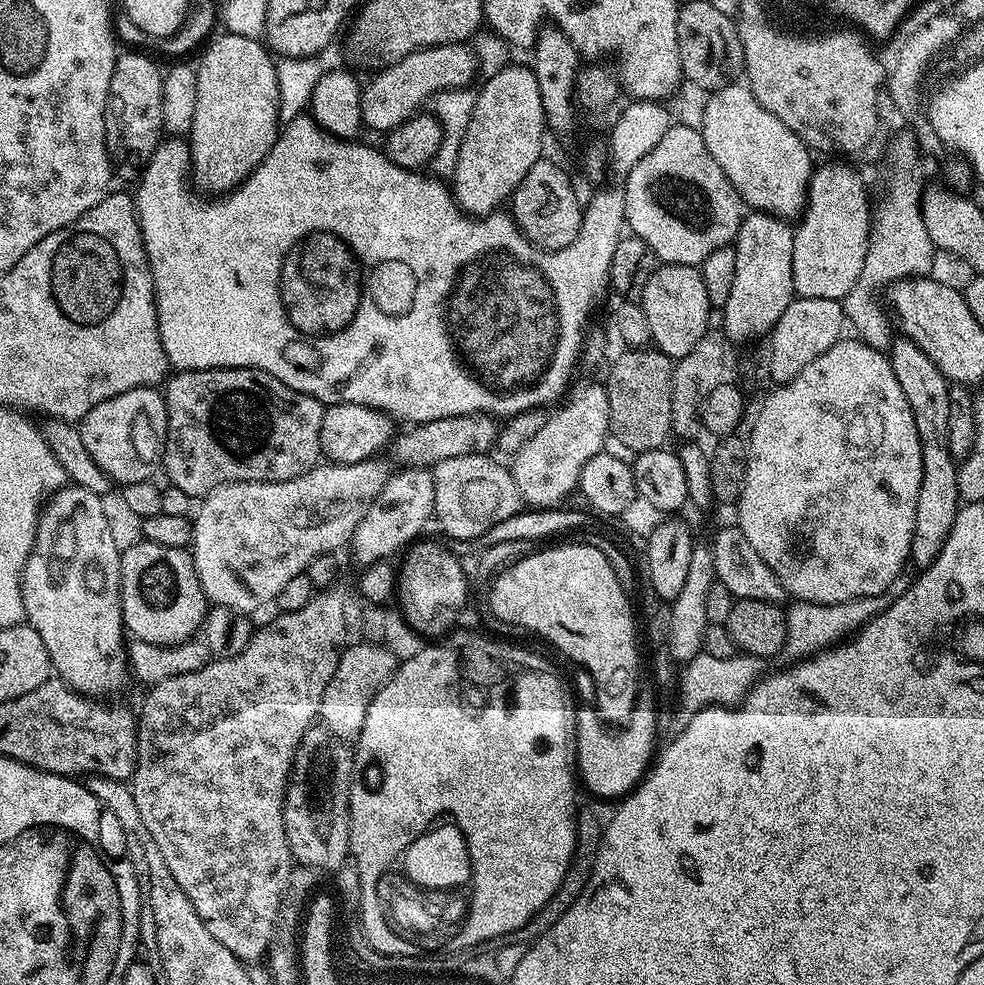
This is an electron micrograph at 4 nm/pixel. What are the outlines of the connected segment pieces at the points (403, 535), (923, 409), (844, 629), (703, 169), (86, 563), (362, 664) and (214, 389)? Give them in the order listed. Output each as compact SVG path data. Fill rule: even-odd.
M400 468L389 475L378 498L374 498L362 522L358 522L350 541L352 556L360 566L388 560L399 548L407 549L419 537L416 535L433 519L434 490L435 480L429 469Z
M893 339L890 359L894 378L898 378L898 386L902 386L906 402L910 402L910 414L914 414L914 426L918 426L924 451L922 490L918 494L918 514L914 514L914 538L910 542L911 563L916 563L917 569L923 570L938 558L946 538L950 538L954 518L962 507L958 490L958 460L957 457L952 457L953 389L942 370L938 370L938 366L926 358L926 354L913 340Z
M905 570L882 590L877 596L863 596L857 600L847 600L837 604L815 604L798 600L787 605L784 617L786 618L786 640L784 642L783 655L791 658L808 658L826 648L831 648L860 631L864 624L872 620L878 613L885 612L892 603L906 594L906 590L912 585L914 576L911 571Z
M673 123L658 146L626 174L628 181L623 181L622 187L627 231L642 238L657 261L699 266L706 254L735 241L746 212L738 190L726 178L722 166L714 162L714 154L706 150L699 128Z
M65 486L56 489L47 497L43 505L40 521L36 527L34 546L28 555L26 566L22 570L22 602L24 603L24 615L27 623L34 630L38 630L46 650L50 654L53 673L59 679L65 680L75 692L80 692L89 698L108 698L111 692L116 692L127 680L130 680L130 669L128 667L128 654L126 651L126 629L124 627L124 611L120 601L120 557L122 555L121 545L116 545L116 536L112 533L112 524L108 521L108 512L104 509L105 501L98 494L94 494L85 488Z
M380 642L349 643L340 653L338 670L334 670L334 678L330 678L330 686L326 686L326 694L322 694L319 719L323 727L329 728L333 734L345 742L356 742L362 726L366 722L366 710L376 696L376 692L396 672L398 659Z
M207 368L206 370L190 370L189 372L180 370L167 377L162 391L166 402L166 438L164 439L162 472L168 475L166 478L168 484L178 486L178 490L186 490L186 494L190 494L194 498L203 498L218 486L230 482L250 482L251 480L286 482L290 478L298 478L302 474L306 474L311 468L321 463L320 435L322 434L325 404L310 394L290 390L290 386L278 382L278 378L274 378L262 370L257 368Z

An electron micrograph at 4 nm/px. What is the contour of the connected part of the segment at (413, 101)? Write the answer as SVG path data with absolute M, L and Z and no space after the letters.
M467 43L439 44L411 52L394 64L381 67L369 84L363 85L360 93L363 127L389 134L421 111L432 97L447 88L466 88L478 76L476 53Z

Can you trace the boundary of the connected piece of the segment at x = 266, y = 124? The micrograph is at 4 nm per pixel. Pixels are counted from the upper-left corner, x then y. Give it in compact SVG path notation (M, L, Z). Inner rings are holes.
M225 31L223 35L220 37L217 35L207 41L206 47L199 53L201 54L200 64L195 65L198 78L198 103L194 106L194 126L190 133L190 180L204 194L227 194L232 189L239 188L242 181L268 157L270 150L276 144L276 137L282 131L280 107L278 106L278 76L273 53L257 38L246 38L242 34L234 34L229 31Z

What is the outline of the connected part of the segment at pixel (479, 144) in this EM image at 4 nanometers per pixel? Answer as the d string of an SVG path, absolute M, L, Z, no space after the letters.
M509 62L483 82L476 92L470 126L466 126L466 134L455 149L456 165L450 179L456 203L469 216L477 218L489 216L511 197L530 166L541 160L546 133L538 78L534 78L527 63Z

